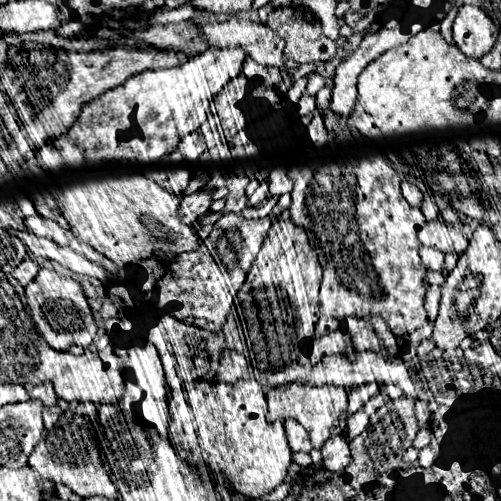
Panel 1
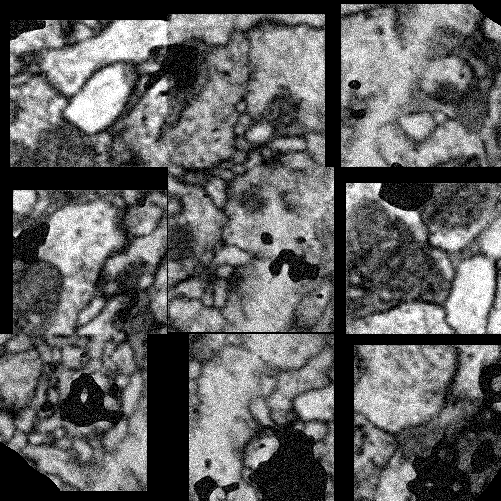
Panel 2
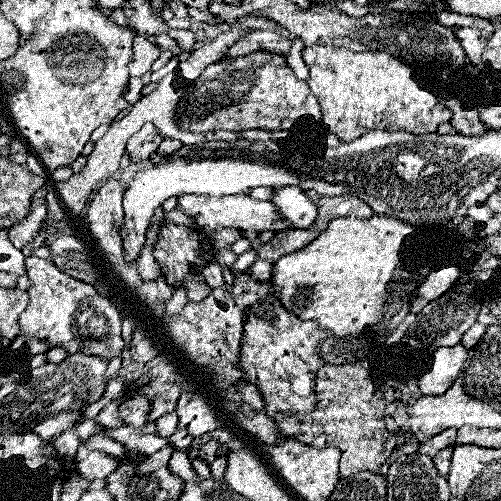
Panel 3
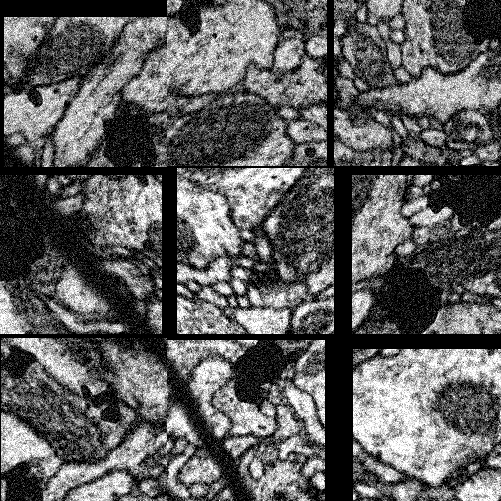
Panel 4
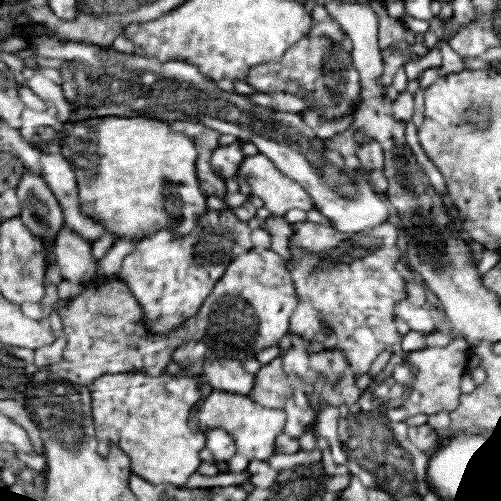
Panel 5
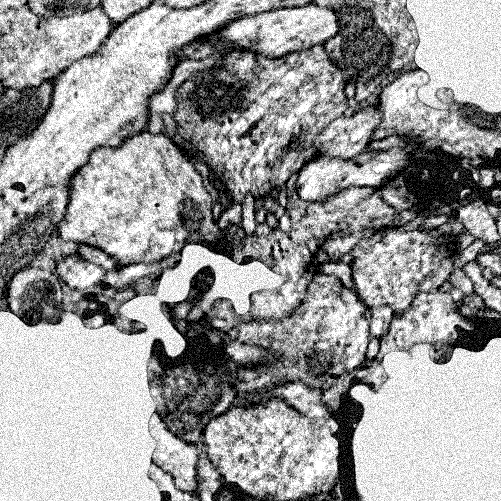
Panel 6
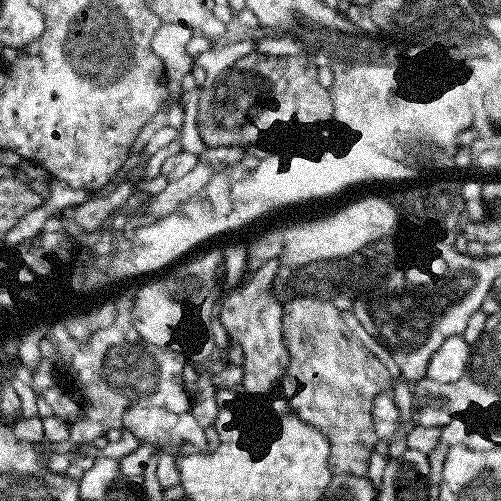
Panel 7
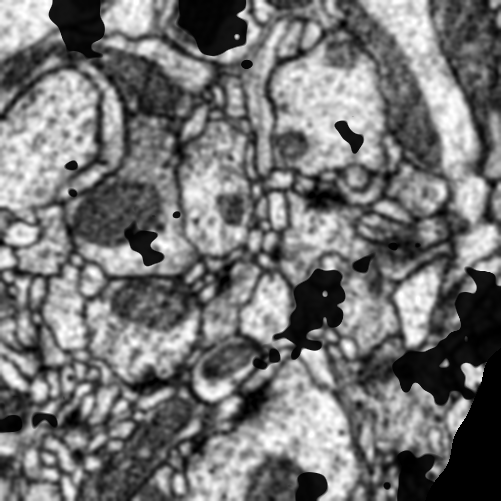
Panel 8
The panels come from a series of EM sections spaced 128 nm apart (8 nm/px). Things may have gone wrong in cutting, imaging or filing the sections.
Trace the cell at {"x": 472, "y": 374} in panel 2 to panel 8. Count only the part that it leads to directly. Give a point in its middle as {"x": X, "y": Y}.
{"x": 131, "y": 14}

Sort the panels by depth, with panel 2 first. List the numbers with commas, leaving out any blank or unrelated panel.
2, 6, 8, 4, 1, 5, 3, 7

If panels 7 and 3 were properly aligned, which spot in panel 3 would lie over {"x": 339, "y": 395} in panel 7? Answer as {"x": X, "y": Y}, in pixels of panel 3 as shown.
{"x": 354, "y": 432}

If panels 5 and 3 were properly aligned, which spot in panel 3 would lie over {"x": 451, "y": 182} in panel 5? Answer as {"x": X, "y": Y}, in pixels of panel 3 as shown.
{"x": 85, "y": 129}

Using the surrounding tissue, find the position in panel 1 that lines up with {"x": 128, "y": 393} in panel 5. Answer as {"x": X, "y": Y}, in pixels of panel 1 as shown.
{"x": 198, "y": 417}

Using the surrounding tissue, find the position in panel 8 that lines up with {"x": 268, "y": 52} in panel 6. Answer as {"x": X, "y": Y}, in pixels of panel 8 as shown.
{"x": 404, "y": 292}

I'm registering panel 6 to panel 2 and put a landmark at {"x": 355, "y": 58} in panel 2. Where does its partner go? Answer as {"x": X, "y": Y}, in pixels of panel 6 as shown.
{"x": 105, "y": 205}

